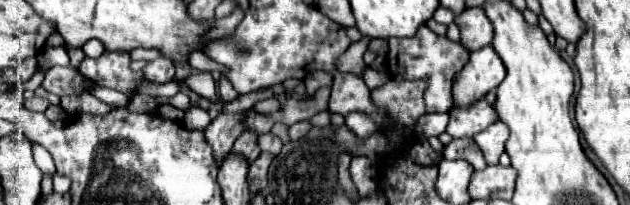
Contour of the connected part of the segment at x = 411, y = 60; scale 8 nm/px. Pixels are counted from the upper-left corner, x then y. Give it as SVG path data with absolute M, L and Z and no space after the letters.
M420 26L416 36L412 38L394 38L390 40L388 52L388 70L394 80L426 80L424 104L428 112L448 112L454 106L452 96L452 80L468 62L470 52L458 44L448 40L446 36L434 34L428 26Z

